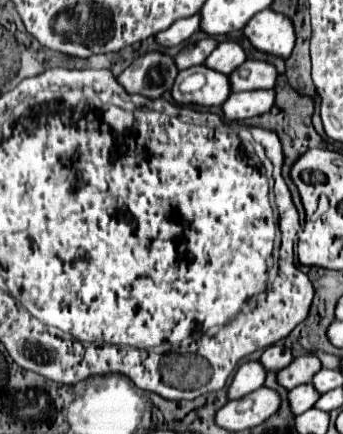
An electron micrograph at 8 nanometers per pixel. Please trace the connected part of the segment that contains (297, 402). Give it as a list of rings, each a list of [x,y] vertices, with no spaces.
[[[311,383],[299,385],[299,387],[291,389],[289,395],[287,395],[289,409],[291,409],[293,415],[301,415],[301,413],[305,413],[307,409],[311,409],[317,399],[319,399],[319,393],[311,387]]]

